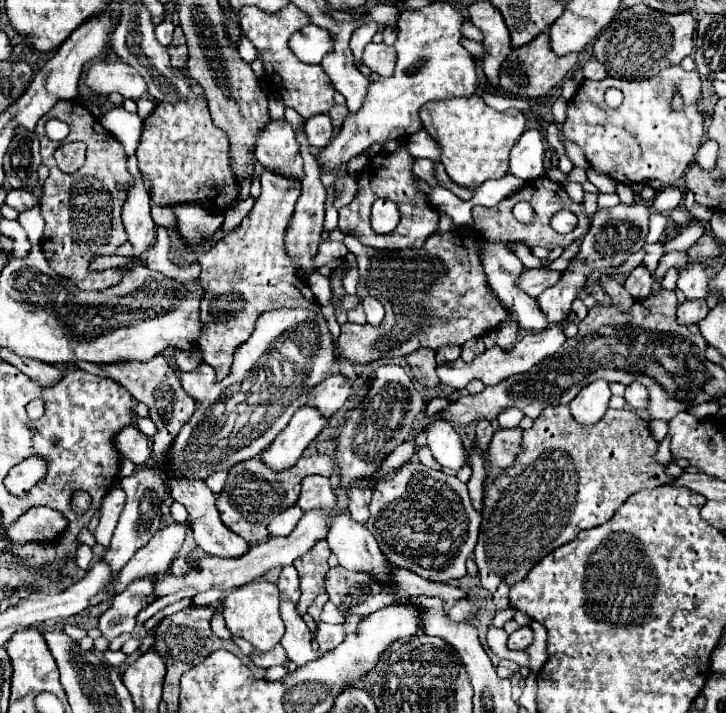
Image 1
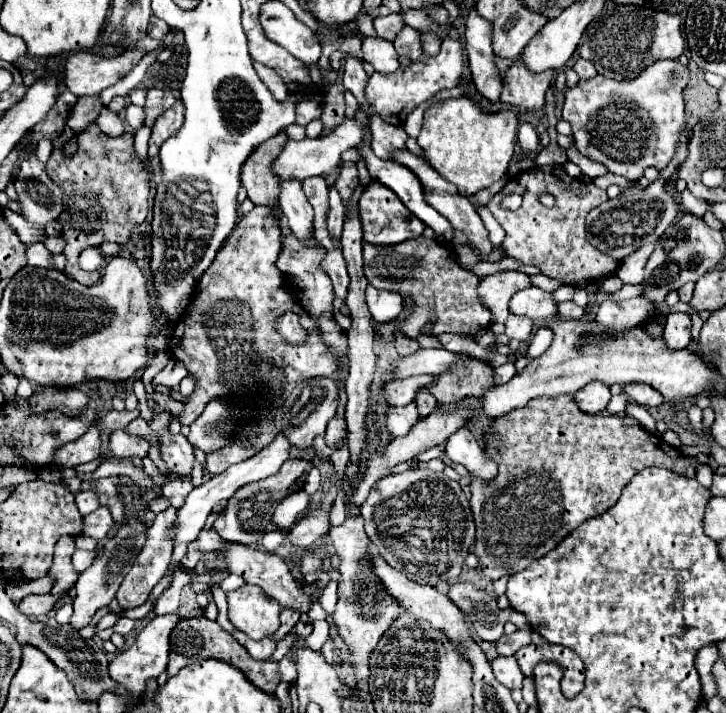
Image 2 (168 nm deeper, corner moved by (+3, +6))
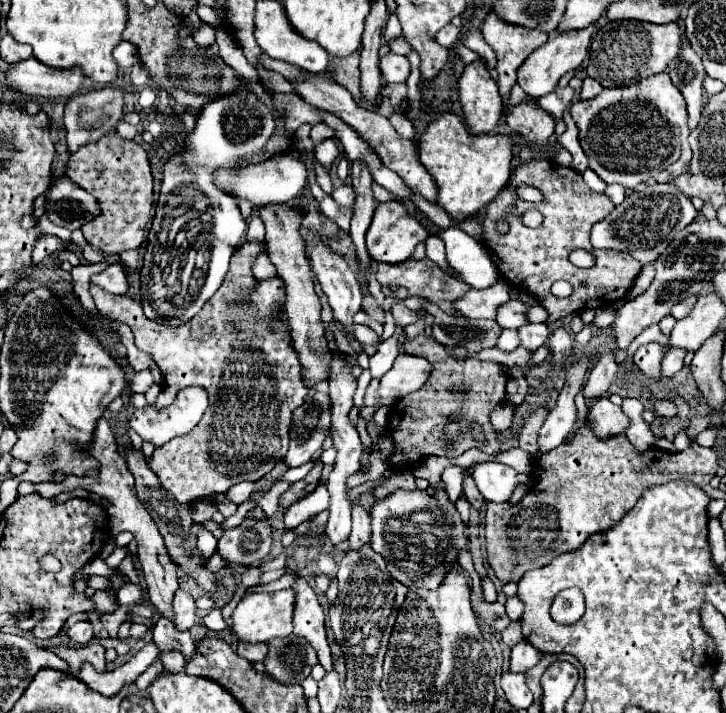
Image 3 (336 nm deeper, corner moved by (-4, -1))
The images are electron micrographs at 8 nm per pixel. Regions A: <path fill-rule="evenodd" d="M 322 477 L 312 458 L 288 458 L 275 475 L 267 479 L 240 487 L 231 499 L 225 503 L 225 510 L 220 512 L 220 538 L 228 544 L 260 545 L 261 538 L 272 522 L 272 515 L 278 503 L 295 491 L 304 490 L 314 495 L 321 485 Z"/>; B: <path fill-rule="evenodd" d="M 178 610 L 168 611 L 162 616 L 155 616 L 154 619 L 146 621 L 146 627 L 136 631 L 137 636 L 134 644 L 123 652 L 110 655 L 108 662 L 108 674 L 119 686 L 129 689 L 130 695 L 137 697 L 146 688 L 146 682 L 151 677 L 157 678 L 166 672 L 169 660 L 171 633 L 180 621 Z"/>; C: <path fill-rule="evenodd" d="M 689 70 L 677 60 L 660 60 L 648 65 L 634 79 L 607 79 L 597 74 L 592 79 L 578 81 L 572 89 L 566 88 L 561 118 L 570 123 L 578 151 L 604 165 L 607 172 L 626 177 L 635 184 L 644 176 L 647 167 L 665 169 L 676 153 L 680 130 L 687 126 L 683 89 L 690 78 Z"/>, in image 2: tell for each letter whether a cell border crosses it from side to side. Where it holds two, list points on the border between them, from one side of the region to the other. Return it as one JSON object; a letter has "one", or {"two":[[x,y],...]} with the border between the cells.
{"A":{"two":[[315,464],[304,479],[303,489]]},"B":"one","C":"one"}

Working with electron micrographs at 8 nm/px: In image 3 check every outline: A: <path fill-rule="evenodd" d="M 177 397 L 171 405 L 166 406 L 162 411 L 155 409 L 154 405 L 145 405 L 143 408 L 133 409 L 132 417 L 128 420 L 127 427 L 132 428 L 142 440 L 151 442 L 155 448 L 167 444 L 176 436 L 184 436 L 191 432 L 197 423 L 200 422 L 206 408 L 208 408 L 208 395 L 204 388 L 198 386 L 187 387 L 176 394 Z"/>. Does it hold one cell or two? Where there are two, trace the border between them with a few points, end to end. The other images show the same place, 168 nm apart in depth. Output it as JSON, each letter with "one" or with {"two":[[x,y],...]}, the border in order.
{"A":"one"}

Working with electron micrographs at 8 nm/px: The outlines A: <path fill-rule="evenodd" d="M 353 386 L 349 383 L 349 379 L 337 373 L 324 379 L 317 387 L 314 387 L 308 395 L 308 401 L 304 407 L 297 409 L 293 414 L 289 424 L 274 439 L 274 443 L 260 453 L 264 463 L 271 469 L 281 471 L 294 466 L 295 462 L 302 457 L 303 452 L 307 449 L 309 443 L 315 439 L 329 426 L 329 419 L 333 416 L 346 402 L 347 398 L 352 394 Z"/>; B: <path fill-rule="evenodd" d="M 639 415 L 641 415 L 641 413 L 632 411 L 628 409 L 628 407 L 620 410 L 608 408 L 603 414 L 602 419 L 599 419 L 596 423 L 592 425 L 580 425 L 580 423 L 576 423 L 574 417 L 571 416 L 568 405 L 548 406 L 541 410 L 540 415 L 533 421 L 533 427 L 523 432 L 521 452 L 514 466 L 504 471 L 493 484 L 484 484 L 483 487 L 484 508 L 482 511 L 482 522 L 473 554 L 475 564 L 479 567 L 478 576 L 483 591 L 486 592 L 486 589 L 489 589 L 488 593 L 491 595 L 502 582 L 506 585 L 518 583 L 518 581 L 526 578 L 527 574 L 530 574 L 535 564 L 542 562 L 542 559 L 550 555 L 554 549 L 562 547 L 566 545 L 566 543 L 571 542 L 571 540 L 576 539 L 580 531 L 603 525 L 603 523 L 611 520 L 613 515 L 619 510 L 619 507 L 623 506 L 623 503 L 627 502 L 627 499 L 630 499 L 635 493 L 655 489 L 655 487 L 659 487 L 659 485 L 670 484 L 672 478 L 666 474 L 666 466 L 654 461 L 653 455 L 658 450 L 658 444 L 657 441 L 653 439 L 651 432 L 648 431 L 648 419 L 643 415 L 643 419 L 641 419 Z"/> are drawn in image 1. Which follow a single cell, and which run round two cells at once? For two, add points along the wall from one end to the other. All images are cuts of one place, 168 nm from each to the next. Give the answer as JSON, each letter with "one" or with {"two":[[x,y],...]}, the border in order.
{"A":{"two":[[306,405],[314,406],[329,418]]},"B":"one"}

